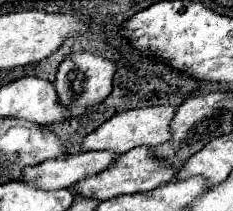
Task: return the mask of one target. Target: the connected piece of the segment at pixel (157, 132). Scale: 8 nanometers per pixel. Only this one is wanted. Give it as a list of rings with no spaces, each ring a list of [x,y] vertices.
[[[158,105],[158,107],[142,107],[142,109],[132,109],[114,115],[106,123],[102,123],[96,131],[86,135],[80,141],[82,151],[112,151],[116,155],[124,155],[126,151],[134,147],[156,147],[164,141],[170,139],[170,121],[174,117],[176,109],[170,105]]]

